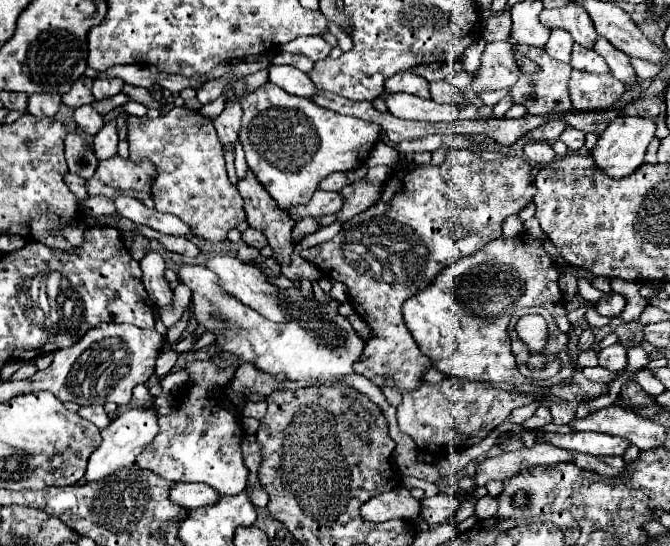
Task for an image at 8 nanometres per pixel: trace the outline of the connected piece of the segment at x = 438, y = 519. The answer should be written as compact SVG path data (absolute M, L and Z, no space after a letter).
M435 494L431 498L423 498L419 500L421 502L421 518L429 524L429 526L437 526L437 524L443 524L443 522L449 522L453 518L453 514L457 512L459 508L459 502L449 496L449 494Z

